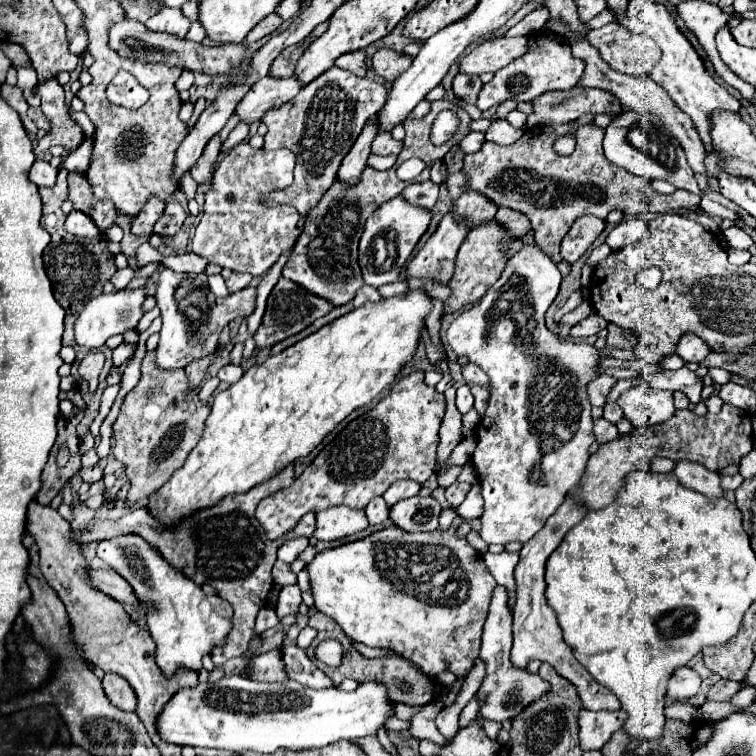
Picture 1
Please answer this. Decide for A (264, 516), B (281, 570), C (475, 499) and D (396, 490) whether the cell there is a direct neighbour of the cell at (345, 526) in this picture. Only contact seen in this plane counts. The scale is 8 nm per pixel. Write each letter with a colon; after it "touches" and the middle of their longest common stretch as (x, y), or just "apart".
A: touches (341, 504)
B: apart
C: apart
D: apart

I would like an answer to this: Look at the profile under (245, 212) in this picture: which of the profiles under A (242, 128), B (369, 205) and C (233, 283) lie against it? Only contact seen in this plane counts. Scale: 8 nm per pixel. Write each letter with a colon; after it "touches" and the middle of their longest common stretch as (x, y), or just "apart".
A: touches (236, 144)
B: touches (296, 240)
C: touches (238, 271)

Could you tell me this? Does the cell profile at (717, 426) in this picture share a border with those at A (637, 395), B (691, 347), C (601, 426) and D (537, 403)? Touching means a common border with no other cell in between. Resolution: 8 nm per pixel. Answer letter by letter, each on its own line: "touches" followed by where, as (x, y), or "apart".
A: touches (656, 424)
B: apart
C: touches (610, 440)
D: touches (582, 476)

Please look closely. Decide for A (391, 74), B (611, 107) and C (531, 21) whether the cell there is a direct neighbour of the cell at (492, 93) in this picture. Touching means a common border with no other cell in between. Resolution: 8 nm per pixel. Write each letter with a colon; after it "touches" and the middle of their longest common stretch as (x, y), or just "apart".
A: apart
B: touches (553, 90)
C: touches (535, 31)

